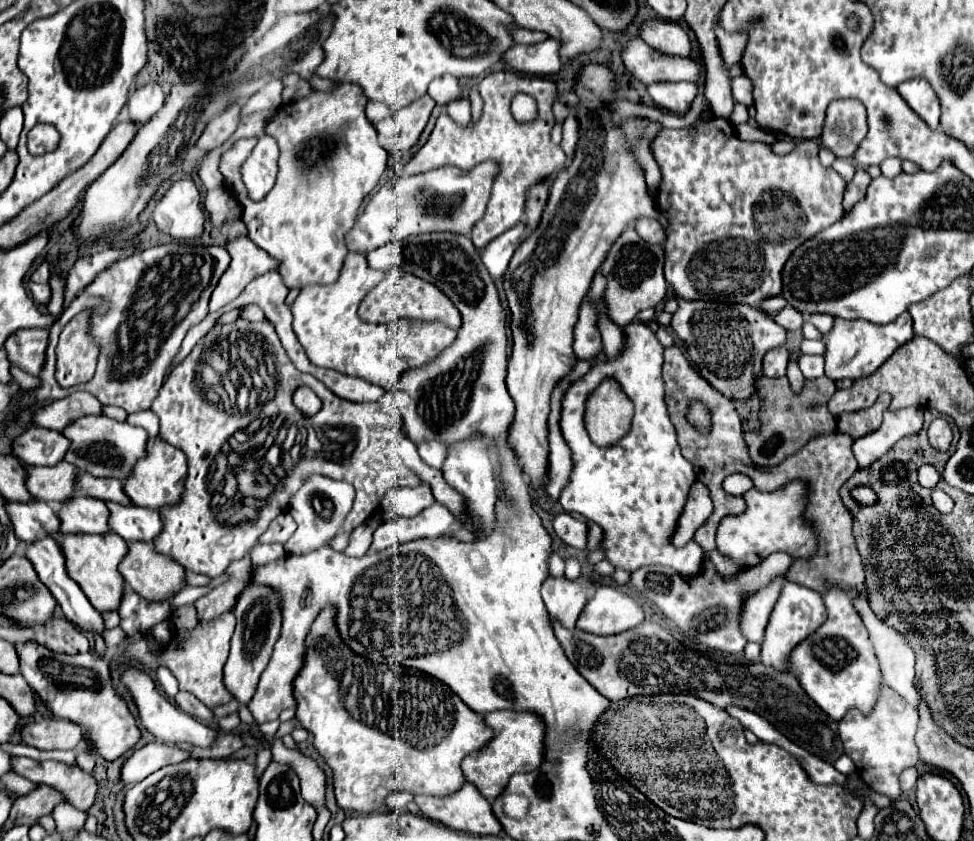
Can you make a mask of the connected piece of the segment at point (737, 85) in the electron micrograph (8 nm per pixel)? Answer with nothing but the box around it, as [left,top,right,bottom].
[733,76,753,106]

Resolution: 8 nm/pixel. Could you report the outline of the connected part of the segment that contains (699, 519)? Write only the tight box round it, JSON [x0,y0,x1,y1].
[673,482,713,548]

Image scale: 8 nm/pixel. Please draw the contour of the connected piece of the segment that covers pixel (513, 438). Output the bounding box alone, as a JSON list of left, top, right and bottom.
[503,64,669,490]

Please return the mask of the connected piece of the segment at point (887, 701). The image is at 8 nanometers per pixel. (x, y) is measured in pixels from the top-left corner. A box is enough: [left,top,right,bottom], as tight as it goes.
[839,686,919,802]

